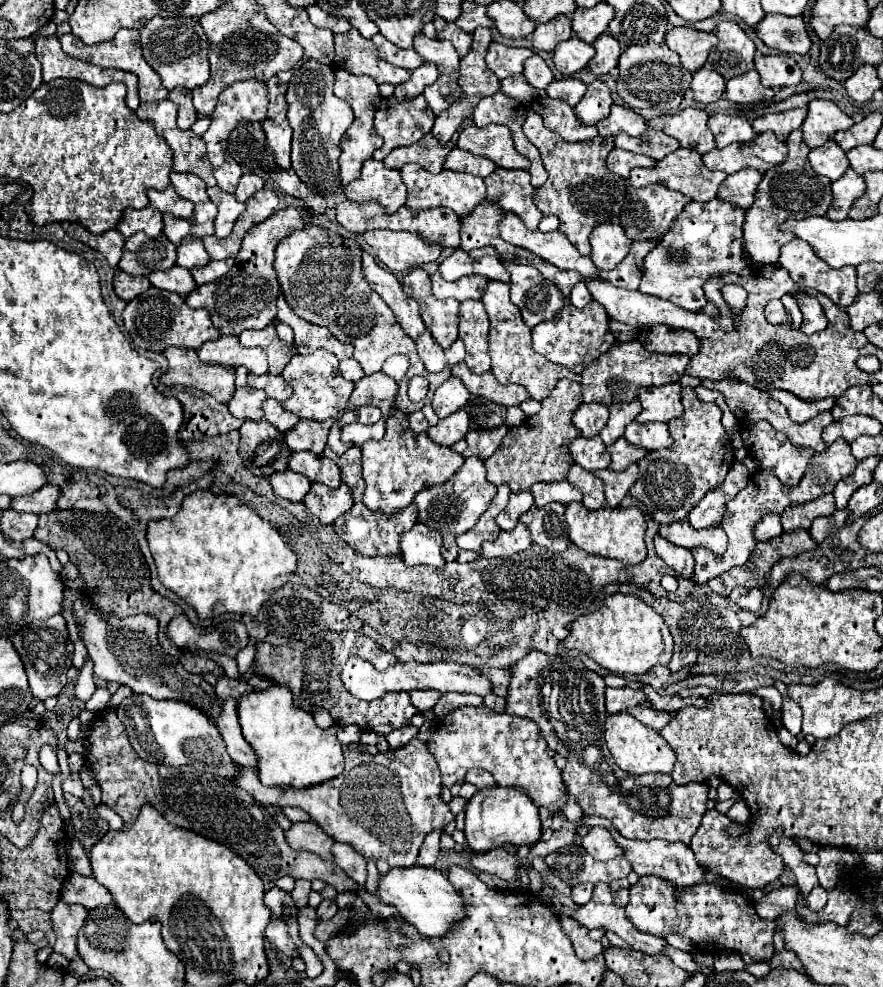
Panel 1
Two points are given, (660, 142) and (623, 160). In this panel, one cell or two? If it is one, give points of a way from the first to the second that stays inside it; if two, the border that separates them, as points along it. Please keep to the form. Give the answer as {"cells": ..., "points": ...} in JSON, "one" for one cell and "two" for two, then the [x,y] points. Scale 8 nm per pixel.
{"cells":"two","points":[[615,146],[619,147],[620,149],[625,149],[626,151],[632,151],[632,153],[653,157],[654,159],[657,159],[657,161]]}

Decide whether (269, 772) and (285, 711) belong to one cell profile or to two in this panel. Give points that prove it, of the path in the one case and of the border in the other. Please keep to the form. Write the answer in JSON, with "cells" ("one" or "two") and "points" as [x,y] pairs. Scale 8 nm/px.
{"cells":"one","points":[[283,742]]}

